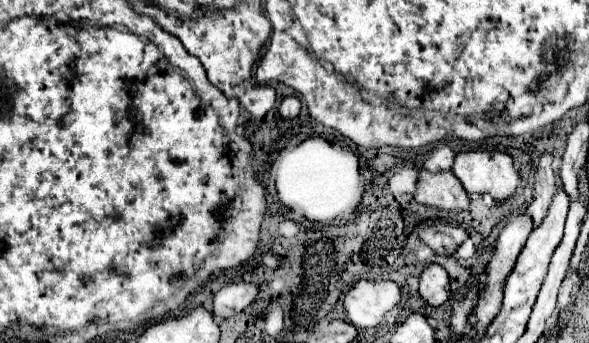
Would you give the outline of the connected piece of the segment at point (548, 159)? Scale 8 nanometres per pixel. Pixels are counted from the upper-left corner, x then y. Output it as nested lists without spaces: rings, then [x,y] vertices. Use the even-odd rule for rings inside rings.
[[[544,152],[540,158],[540,164],[536,168],[536,176],[534,176],[534,202],[526,208],[528,214],[534,220],[534,226],[538,226],[542,222],[542,218],[546,216],[548,204],[552,194],[556,192],[556,174],[552,168],[552,154]]]

